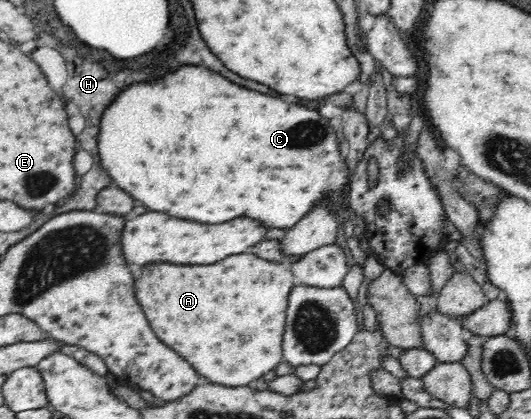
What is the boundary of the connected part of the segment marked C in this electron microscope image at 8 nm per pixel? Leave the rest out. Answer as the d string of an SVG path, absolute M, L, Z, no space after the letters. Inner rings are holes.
M180 66L174 72L168 72L164 78L154 80L154 82L140 82L140 84L132 84L130 92L126 90L122 94L122 98L118 100L118 94L114 100L109 100L104 108L100 118L100 130L98 130L98 156L100 164L104 166L104 170L110 174L110 178L124 190L128 192L132 198L140 200L144 206L148 206L150 210L156 212L166 212L170 216L182 216L186 220L196 220L202 224L220 224L224 220L232 220L238 216L250 216L254 220L260 220L262 224L270 226L270 228L292 228L304 214L308 214L312 210L314 204L318 204L324 196L333 198L333 207L340 210L340 196L346 185L350 185L350 176L346 163L344 163L344 155L338 149L338 130L335 124L322 117L314 109L310 109L306 103L286 104L274 96L266 96L248 88L242 88L230 80L224 80L222 76L218 76L216 72L202 68L202 66Z

